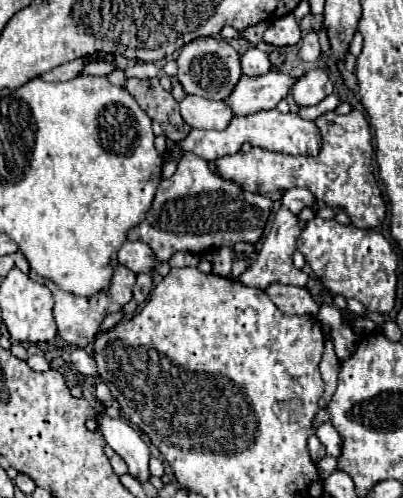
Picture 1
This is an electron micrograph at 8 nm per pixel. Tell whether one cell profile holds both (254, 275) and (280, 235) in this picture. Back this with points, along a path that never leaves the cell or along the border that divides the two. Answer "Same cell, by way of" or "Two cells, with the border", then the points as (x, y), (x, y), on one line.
Same cell, by way of (265, 251), (278, 248)

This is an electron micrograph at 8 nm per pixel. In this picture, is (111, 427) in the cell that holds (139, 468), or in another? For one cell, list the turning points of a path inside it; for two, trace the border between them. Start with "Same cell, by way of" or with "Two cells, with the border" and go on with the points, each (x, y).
Same cell, by way of (141, 463)

